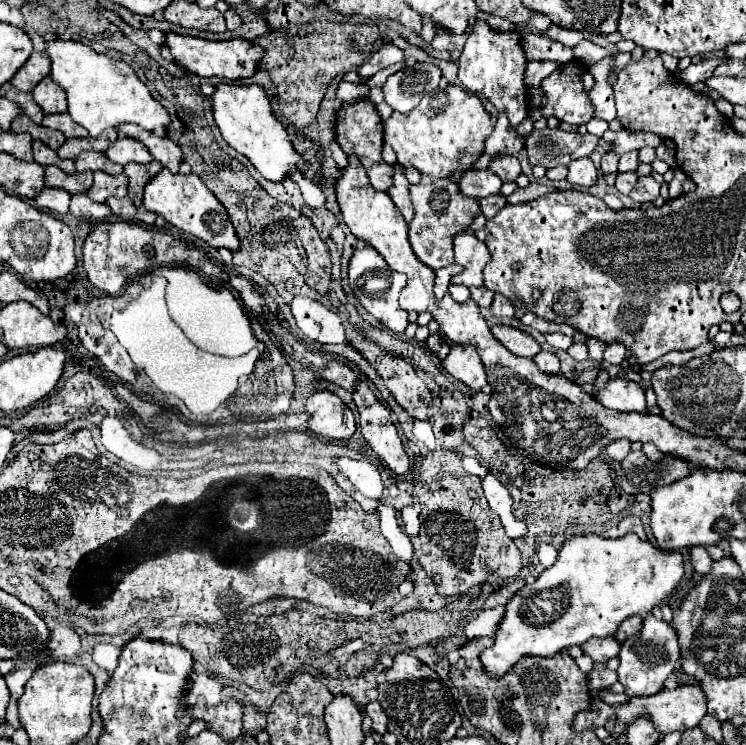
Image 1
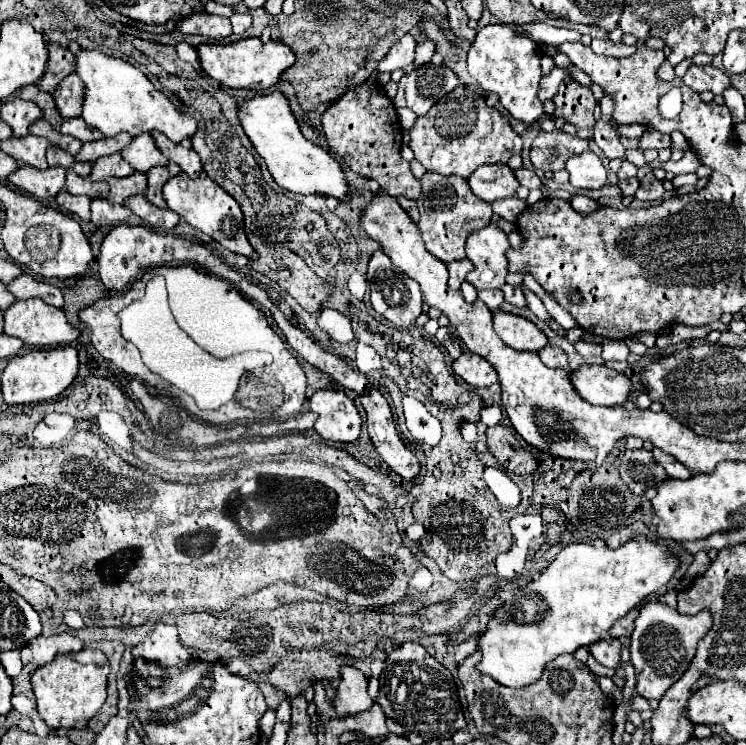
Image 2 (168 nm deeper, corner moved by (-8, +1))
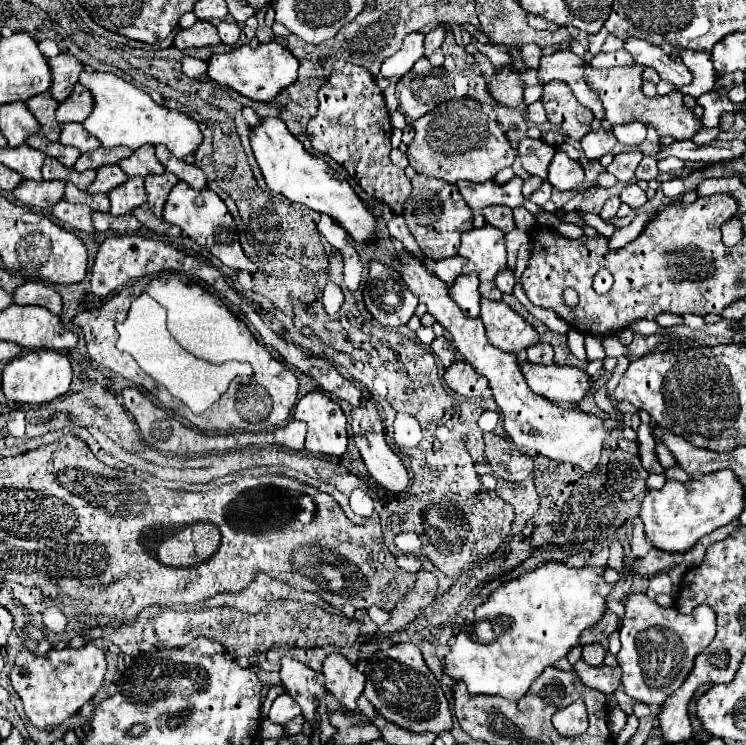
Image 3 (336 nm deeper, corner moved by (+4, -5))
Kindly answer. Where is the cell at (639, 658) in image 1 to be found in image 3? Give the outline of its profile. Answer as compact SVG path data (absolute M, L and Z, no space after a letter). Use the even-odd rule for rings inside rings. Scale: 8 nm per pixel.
M632 593L620 625L622 649L616 655L626 695L640 703L662 705L686 681L696 655L712 643L714 635L716 613L708 605L700 605L690 615L682 615L674 607L660 607L644 593Z

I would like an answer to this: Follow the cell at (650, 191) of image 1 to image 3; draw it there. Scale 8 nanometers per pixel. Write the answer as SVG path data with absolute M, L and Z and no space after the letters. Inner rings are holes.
M628 183L622 191L620 191L620 201L630 205L632 209L640 209L646 203L646 193L636 185L636 183Z

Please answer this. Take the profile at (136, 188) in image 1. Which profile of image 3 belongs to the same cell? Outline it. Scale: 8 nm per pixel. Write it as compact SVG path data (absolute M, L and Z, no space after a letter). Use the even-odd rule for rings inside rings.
M162 173L162 175L148 175L146 177L146 193L148 193L148 205L156 217L162 217L164 203L168 199L168 193L180 179L172 173Z

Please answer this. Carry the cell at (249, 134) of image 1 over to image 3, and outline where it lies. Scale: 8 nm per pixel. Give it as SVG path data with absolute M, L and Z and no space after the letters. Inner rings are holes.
M262 119L258 127L252 129L250 137L254 157L262 169L262 175L268 183L268 189L284 195L290 201L302 203L316 213L324 213L336 223L340 223L354 241L358 243L376 243L378 239L378 221L374 213L364 205L364 201L354 193L346 179L340 177L326 161L310 155L304 145L286 129L280 119Z

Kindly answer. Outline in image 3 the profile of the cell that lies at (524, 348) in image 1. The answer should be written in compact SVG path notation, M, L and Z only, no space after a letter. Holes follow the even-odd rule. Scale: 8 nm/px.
M480 299L480 319L486 327L488 341L508 353L518 353L538 343L538 331L520 317L508 303Z

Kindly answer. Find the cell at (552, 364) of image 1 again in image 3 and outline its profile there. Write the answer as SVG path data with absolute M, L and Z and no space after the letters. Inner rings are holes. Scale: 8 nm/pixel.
M538 343L538 345L532 345L526 349L528 353L528 361L532 363L542 363L542 365L552 365L552 357L554 357L554 351L552 351L552 345L550 343Z

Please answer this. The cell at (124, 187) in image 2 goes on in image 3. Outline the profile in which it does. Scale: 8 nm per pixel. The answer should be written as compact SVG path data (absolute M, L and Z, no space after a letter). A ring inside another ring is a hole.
M130 177L124 185L112 189L108 193L112 209L110 215L126 215L132 209L146 203L146 191L144 191L144 179L142 177Z

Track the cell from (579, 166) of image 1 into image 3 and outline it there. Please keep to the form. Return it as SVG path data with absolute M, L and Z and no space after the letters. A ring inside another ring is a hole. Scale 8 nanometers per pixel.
M558 149L548 165L548 181L560 191L572 191L580 187L584 179L586 177L580 163L570 159L564 151Z

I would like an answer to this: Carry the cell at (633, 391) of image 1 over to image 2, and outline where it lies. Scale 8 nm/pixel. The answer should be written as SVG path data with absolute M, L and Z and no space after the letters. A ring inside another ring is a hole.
M582 365L578 371L570 373L570 379L580 397L590 405L624 405L634 389L632 381L624 373L604 365Z

